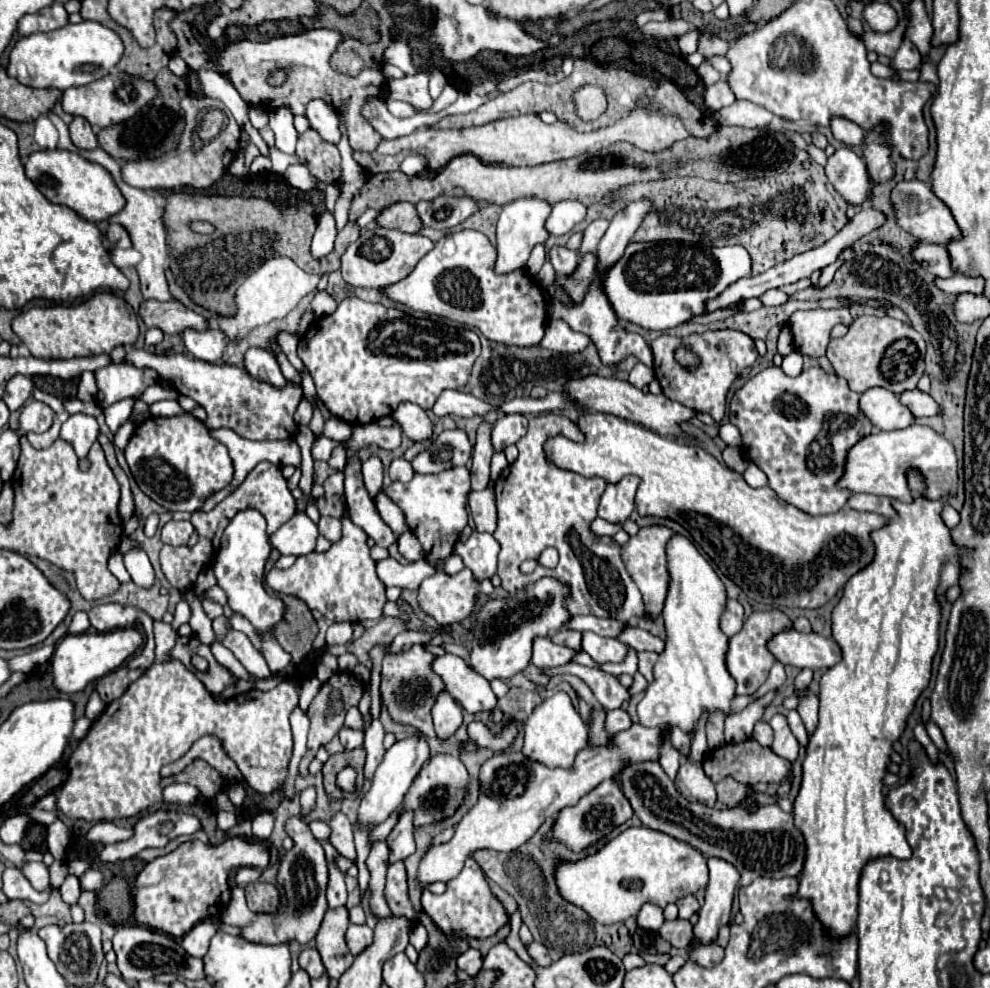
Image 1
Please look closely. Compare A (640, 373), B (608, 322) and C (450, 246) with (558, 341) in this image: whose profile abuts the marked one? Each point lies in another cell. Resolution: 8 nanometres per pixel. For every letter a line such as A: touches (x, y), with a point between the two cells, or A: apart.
A: apart
B: touches (572, 329)
C: touches (543, 332)

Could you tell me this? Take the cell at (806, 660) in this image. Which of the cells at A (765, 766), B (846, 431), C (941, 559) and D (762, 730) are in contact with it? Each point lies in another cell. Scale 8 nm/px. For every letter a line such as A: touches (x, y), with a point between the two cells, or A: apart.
A: apart
B: apart
C: touches (840, 651)
D: apart

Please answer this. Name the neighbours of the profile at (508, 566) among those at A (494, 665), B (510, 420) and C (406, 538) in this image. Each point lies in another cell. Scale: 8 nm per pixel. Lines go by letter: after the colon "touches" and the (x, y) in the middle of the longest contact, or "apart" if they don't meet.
A: touches (554, 579)
B: touches (526, 432)
C: apart

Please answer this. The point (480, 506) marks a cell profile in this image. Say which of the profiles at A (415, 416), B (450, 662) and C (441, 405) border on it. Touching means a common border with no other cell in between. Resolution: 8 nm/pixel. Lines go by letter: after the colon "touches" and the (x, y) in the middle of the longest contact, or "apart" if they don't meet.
A: apart
B: apart
C: apart

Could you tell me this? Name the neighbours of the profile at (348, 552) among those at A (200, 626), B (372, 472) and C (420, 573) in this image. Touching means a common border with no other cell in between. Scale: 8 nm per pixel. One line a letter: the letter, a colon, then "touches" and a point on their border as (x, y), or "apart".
A: apart
B: apart
C: touches (378, 576)

